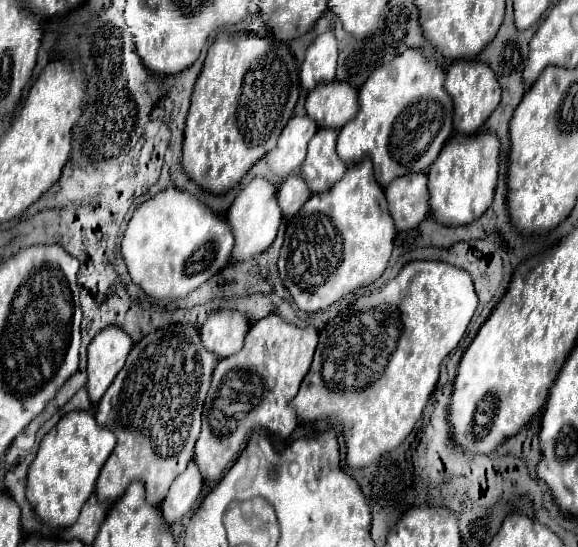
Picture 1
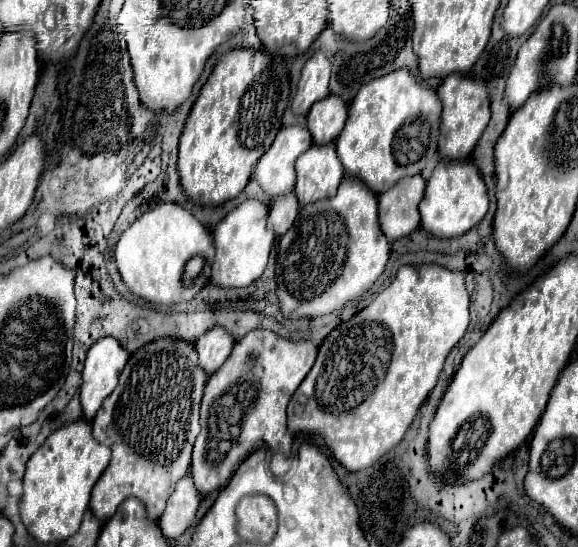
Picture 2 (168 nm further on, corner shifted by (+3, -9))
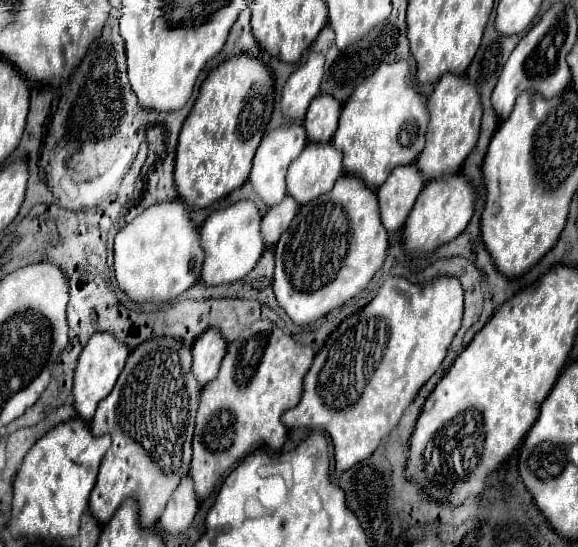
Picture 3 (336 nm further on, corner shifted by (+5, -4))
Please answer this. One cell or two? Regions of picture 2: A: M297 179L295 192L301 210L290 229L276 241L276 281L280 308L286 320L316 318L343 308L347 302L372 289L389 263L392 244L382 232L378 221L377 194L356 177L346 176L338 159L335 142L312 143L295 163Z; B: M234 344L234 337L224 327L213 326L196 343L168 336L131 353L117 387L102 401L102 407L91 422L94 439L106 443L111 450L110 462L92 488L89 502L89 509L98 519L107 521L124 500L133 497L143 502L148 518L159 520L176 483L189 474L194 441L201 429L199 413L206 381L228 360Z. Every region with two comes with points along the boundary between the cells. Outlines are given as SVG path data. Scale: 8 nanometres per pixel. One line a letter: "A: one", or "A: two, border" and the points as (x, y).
A: two, border (345, 175), (338, 184), (333, 196), (304, 204), (301, 207)
B: two, border (194, 343), (197, 363), (209, 376)

